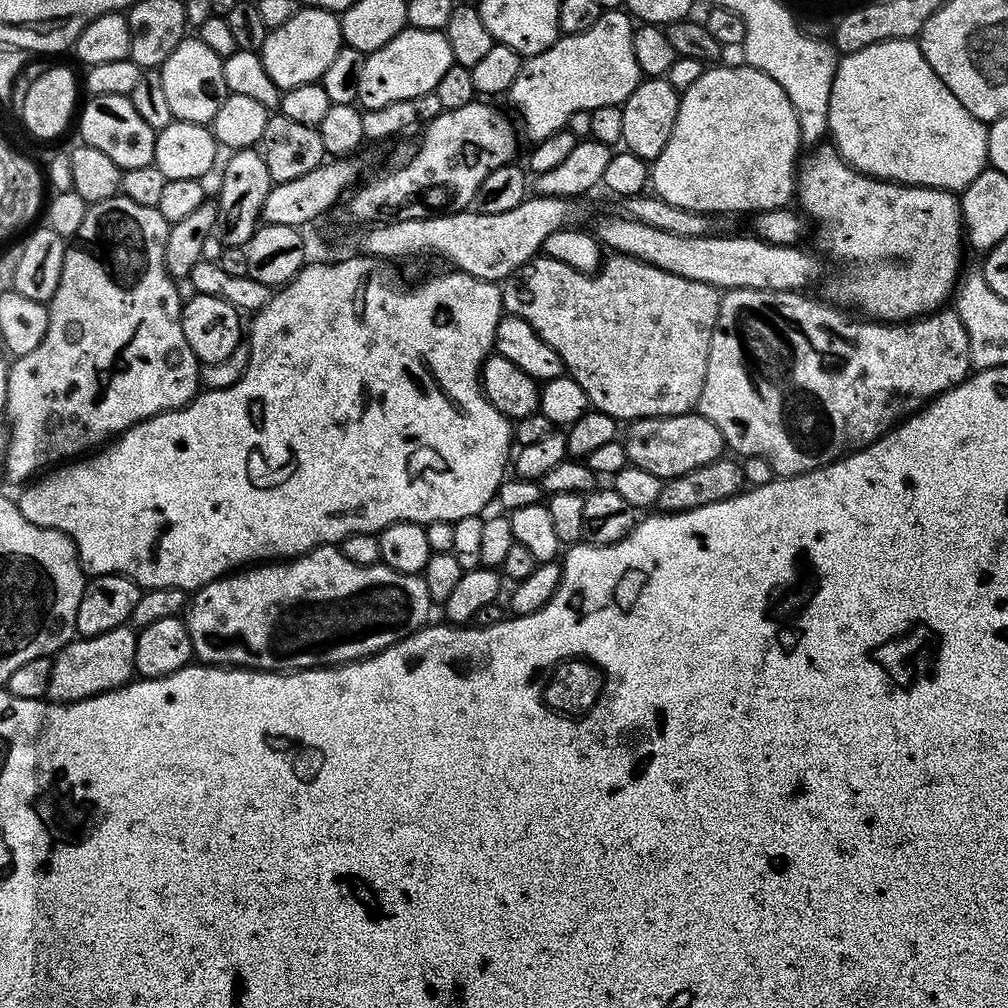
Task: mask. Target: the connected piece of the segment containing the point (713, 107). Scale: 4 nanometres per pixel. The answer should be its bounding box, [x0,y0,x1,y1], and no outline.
[650,66,802,214]

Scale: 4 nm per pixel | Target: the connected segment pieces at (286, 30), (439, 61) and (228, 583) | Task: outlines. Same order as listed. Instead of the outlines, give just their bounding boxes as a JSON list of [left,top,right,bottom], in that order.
[[259,7,341,90],[358,27,453,109],[182,546,433,672]]

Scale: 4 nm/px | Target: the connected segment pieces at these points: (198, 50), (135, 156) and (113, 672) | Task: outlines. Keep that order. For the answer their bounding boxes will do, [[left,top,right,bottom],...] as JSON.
[[158,38,230,125],[78,96,157,170],[48,627,136,704]]

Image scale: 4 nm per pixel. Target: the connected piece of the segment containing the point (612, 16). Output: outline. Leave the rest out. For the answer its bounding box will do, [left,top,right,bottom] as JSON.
[506,10,642,142]

